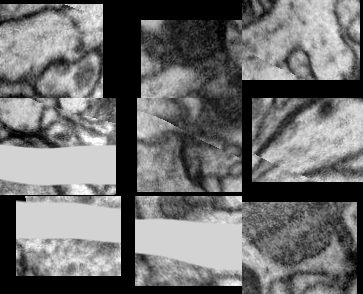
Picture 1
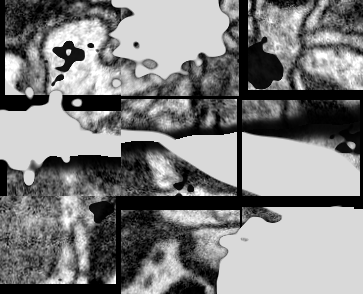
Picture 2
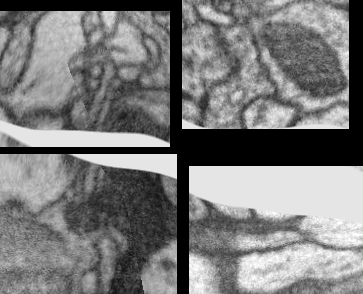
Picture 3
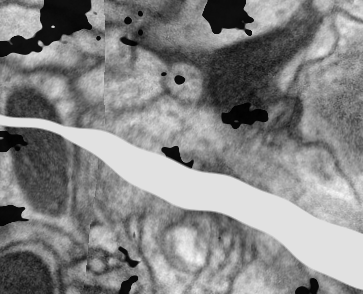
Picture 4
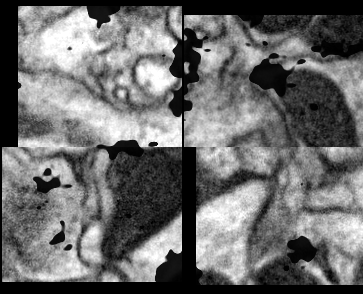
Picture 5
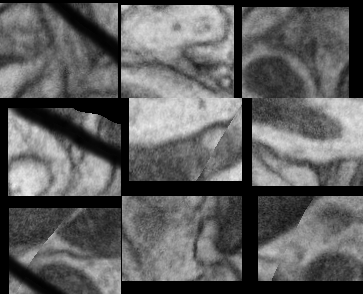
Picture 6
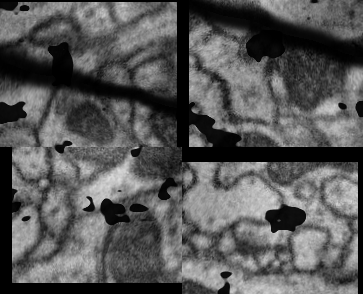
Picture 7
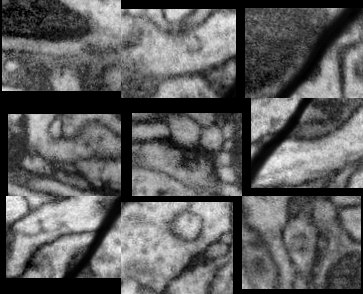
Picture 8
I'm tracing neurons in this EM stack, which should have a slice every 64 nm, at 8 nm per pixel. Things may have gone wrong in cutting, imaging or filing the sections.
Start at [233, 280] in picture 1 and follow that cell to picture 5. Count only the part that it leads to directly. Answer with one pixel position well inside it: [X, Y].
[344, 115]

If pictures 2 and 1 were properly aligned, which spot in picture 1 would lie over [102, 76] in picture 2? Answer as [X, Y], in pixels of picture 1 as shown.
[292, 41]

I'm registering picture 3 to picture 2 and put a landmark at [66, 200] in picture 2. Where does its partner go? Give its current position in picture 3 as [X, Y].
[82, 251]

